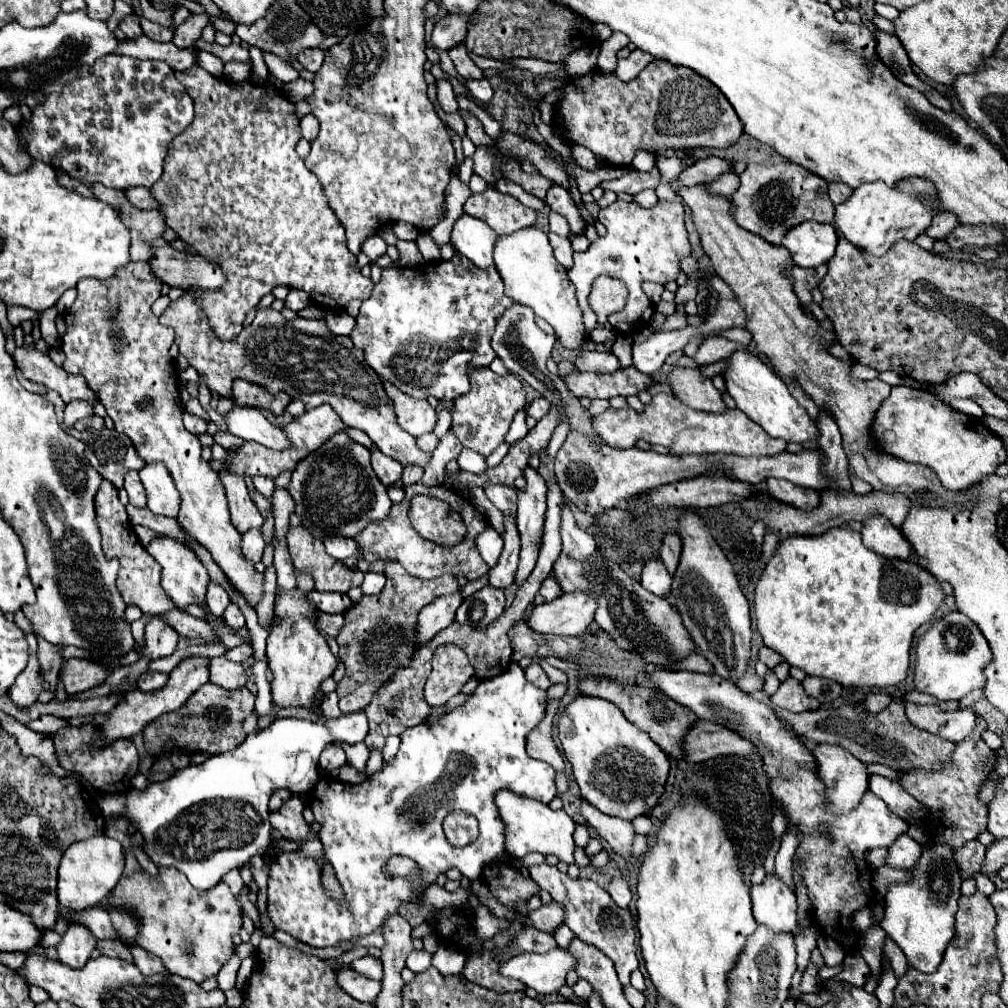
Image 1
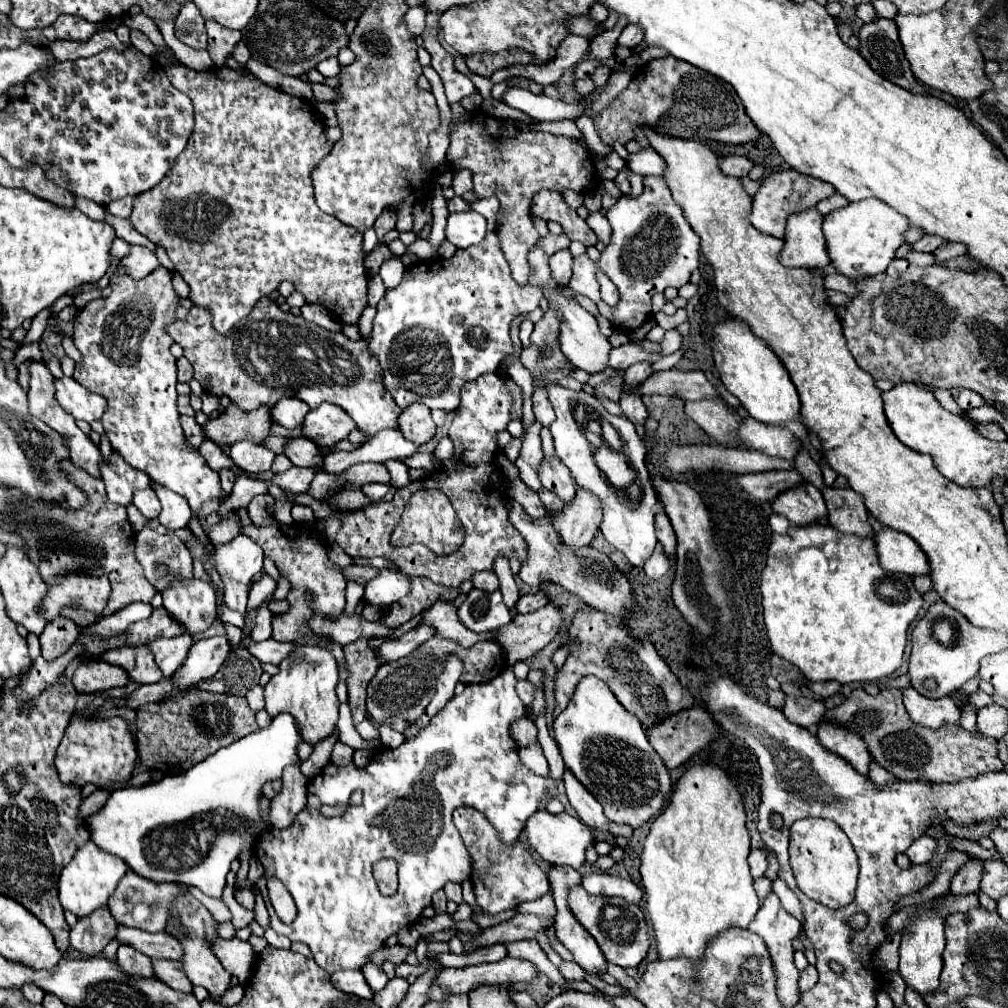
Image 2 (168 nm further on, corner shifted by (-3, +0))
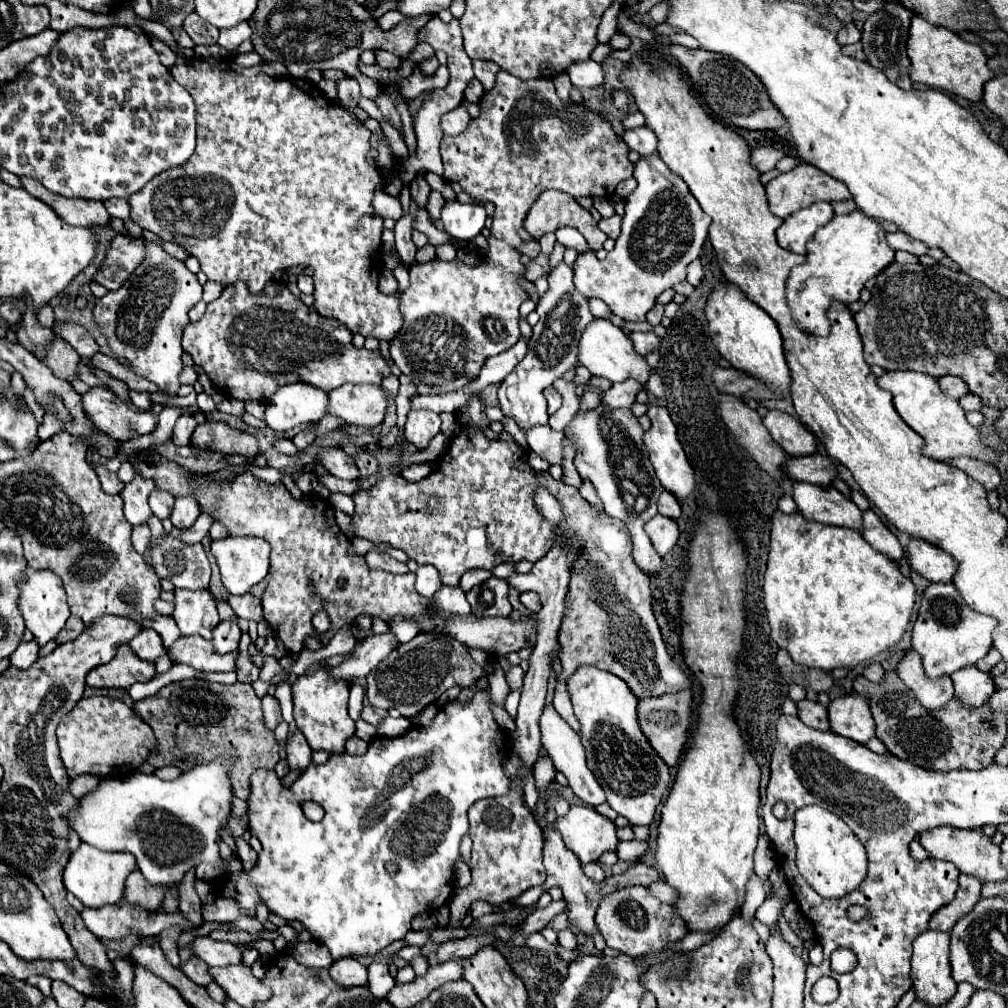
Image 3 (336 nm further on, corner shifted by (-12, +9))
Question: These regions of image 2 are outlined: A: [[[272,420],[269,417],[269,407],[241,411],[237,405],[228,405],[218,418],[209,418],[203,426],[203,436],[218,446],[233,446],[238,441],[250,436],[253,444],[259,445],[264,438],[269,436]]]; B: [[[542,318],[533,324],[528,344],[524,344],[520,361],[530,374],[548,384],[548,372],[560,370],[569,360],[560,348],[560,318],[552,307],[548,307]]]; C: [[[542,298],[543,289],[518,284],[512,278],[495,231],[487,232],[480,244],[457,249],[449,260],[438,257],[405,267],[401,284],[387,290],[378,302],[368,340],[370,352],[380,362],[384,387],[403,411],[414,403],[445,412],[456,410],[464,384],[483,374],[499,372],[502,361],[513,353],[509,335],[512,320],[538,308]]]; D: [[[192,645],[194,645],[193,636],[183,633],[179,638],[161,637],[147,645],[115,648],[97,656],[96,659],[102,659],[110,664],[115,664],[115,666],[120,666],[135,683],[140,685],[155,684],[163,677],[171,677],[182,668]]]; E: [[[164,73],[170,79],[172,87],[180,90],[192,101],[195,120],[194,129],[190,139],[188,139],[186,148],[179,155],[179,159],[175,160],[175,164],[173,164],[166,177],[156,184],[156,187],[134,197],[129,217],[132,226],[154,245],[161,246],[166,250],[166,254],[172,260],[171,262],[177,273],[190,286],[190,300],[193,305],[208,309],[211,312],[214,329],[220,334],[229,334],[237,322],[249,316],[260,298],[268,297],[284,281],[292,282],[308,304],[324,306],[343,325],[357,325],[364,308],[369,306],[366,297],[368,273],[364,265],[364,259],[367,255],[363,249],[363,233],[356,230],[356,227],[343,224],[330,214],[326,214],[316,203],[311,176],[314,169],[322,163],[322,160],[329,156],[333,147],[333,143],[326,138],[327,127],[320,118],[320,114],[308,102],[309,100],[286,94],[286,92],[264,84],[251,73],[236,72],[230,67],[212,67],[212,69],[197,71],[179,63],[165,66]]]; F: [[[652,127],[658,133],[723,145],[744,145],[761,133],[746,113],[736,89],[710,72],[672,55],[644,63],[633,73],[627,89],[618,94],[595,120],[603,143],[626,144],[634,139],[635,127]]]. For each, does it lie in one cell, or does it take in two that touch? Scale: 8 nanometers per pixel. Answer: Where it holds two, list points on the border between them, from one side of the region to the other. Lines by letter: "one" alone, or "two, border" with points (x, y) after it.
A: one
B: one
C: one
D: two, border (147, 645), (152, 652), (155, 664), (163, 676)
E: one
F: one

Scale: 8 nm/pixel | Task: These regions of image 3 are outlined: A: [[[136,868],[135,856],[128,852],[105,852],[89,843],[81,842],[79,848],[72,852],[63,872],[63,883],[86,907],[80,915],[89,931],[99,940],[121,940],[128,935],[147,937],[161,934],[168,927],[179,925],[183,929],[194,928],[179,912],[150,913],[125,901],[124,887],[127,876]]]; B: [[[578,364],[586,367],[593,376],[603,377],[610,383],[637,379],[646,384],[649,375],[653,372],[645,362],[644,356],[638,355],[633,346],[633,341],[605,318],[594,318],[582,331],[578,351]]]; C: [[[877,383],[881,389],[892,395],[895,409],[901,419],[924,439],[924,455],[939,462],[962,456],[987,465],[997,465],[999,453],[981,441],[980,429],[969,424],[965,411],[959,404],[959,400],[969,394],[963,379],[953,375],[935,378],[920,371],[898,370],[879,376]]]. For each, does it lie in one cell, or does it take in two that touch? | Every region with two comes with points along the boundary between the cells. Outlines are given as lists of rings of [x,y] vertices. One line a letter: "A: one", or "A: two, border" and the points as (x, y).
A: two, border (123, 898), (114, 903), (86, 908)
B: one
C: two, border (938, 378), (939, 386), (950, 397), (958, 400)

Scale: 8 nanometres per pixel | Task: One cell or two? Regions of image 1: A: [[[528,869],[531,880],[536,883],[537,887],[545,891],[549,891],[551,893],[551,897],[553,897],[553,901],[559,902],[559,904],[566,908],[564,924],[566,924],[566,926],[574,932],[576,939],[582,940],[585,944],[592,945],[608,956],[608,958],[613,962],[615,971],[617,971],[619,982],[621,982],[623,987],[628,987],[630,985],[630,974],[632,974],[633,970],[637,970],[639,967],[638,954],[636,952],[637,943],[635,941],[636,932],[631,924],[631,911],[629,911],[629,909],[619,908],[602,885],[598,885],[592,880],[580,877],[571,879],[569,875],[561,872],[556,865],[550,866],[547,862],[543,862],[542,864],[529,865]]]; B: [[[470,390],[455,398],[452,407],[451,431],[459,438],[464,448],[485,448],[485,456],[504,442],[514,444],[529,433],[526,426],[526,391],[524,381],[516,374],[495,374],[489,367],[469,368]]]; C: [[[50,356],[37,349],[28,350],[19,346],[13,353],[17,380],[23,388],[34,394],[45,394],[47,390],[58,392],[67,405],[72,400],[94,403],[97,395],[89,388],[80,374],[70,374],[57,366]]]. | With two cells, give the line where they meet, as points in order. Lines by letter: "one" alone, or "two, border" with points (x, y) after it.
A: one
B: two, border (525, 407), (523, 406), (512, 417), (504, 438), (505, 441)
C: two, border (16, 366), (27, 379), (40, 382), (48, 388)

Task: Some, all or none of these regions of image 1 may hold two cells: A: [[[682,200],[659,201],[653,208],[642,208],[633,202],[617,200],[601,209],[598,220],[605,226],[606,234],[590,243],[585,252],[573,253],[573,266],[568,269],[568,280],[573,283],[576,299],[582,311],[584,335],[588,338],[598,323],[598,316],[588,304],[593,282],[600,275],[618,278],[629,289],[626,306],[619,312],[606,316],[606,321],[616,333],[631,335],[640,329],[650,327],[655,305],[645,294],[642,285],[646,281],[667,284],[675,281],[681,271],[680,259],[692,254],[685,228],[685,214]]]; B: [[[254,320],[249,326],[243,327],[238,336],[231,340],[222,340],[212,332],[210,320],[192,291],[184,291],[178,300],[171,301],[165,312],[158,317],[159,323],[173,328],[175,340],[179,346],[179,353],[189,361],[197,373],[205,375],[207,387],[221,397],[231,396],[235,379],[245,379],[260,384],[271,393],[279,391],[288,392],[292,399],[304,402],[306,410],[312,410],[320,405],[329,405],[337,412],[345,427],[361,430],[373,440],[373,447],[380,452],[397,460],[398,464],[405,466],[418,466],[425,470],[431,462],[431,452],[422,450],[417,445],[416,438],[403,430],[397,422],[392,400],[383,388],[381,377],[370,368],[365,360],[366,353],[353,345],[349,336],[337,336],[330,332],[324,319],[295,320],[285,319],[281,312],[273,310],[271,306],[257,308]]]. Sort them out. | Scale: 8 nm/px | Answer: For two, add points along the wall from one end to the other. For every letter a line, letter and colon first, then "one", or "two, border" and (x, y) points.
A: one
B: one

